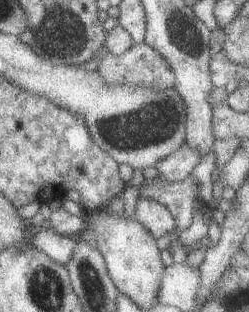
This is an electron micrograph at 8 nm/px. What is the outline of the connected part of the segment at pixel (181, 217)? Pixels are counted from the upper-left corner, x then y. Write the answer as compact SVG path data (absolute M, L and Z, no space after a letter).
M190 175L182 183L148 181L142 185L144 187L140 189L140 197L156 199L158 203L162 203L168 209L168 213L174 217L174 225L176 225L174 229L178 233L192 223L192 213L198 203L198 195L196 195L198 185Z

